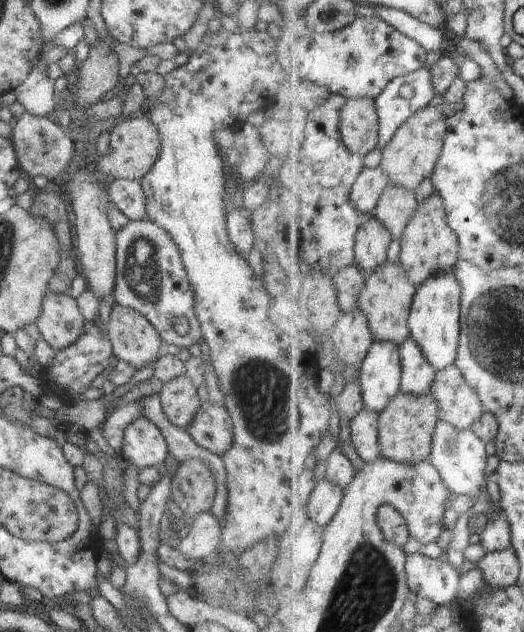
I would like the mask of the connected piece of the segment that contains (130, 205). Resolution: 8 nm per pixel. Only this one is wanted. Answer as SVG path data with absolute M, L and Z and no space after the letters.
M118 179L110 183L108 199L129 220L147 220L145 196L139 181Z

